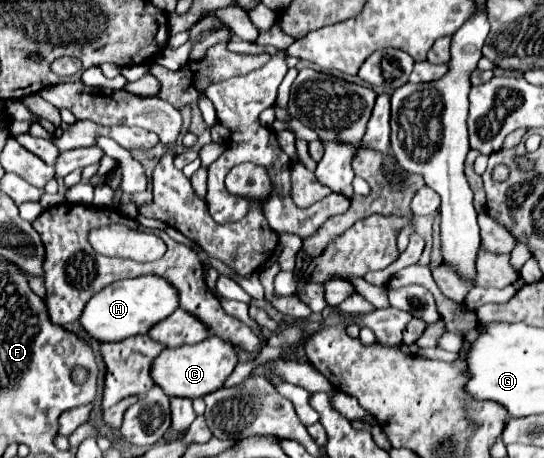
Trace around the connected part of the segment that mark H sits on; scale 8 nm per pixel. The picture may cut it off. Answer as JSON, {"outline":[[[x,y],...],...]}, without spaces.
{"outline":[[[138,276],[130,280],[118,280],[100,290],[80,316],[82,328],[100,342],[118,342],[136,334],[146,334],[152,326],[168,318],[180,304],[178,288],[160,276]]]}

